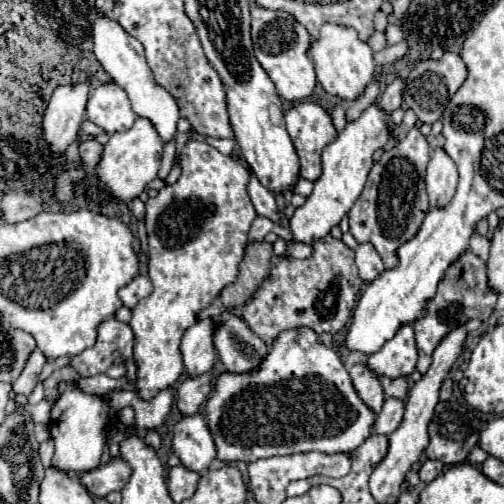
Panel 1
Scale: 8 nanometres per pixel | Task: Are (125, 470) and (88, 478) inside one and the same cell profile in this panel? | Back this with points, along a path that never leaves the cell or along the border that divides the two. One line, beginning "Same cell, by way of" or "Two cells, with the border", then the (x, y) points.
Same cell, by way of (106, 476)

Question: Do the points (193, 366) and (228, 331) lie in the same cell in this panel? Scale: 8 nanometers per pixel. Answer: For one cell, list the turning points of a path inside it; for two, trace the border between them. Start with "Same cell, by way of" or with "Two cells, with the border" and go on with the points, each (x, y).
Two cells, with the border (217, 318), (217, 320), (221, 322), (221, 325), (218, 327), (218, 329), (216, 329), (216, 334), (214, 337), (214, 345), (216, 345), (218, 358)

